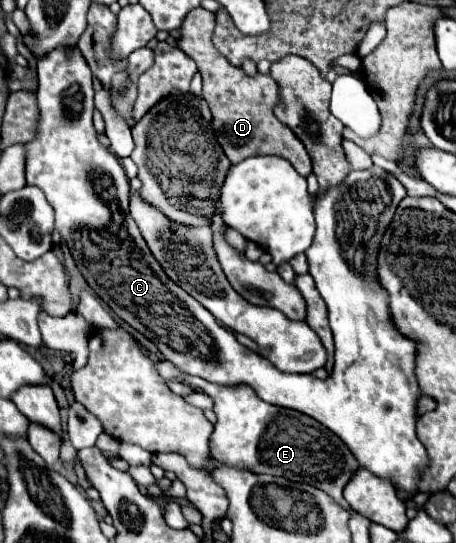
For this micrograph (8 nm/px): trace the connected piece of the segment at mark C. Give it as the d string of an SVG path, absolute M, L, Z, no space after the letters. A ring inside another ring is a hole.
M56 47L56 51L52 51L44 61L38 61L38 105L38 135L34 141L26 143L26 183L44 191L48 203L56 211L56 229L68 243L80 273L98 293L98 297L104 299L108 307L130 327L146 335L162 351L162 355L182 371L220 385L246 383L266 403L296 409L314 417L350 447L362 467L414 497L428 467L426 449L416 435L418 399L422 395L414 373L416 341L400 335L396 325L392 325L388 291L380 287L380 279L376 277L380 239L384 237L398 203L406 197L406 189L400 185L400 181L380 167L372 167L368 171L350 171L342 185L318 195L314 201L316 235L312 245L306 249L306 257L310 275L314 277L316 287L330 311L330 327L336 341L336 367L328 379L318 379L312 373L282 373L268 359L262 359L262 355L240 345L236 335L222 327L204 305L168 279L152 251L148 251L136 221L130 217L128 177L120 161L96 139L96 129L92 125L92 73L88 63L84 63L84 55L80 55L76 47L72 47L72 51Z

